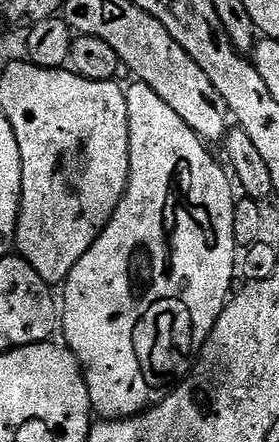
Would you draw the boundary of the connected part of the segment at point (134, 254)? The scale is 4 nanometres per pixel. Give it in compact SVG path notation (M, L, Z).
M137 81L131 82L131 84L131 87L125 88L128 133L130 134L130 176L126 192L122 195L120 205L106 222L106 227L100 233L100 237L96 237L92 249L88 249L88 253L84 253L84 257L80 257L80 261L76 261L72 273L68 273L65 283L60 287L60 291L62 291L62 299L60 295L60 335L62 331L63 337L61 336L61 338L64 340L65 346L70 348L78 359L79 365L82 366L82 376L88 385L90 410L102 421L131 419L133 415L139 415L140 412L153 407L161 399L165 399L175 384L190 374L220 313L231 298L230 286L234 283L234 275L236 279L236 244L234 241L236 187L227 168L221 162L218 164L210 156L211 148L192 129L188 129L188 125L184 125L184 121L180 121L180 116L165 101L160 101L160 97L156 97L156 93L151 87Z

